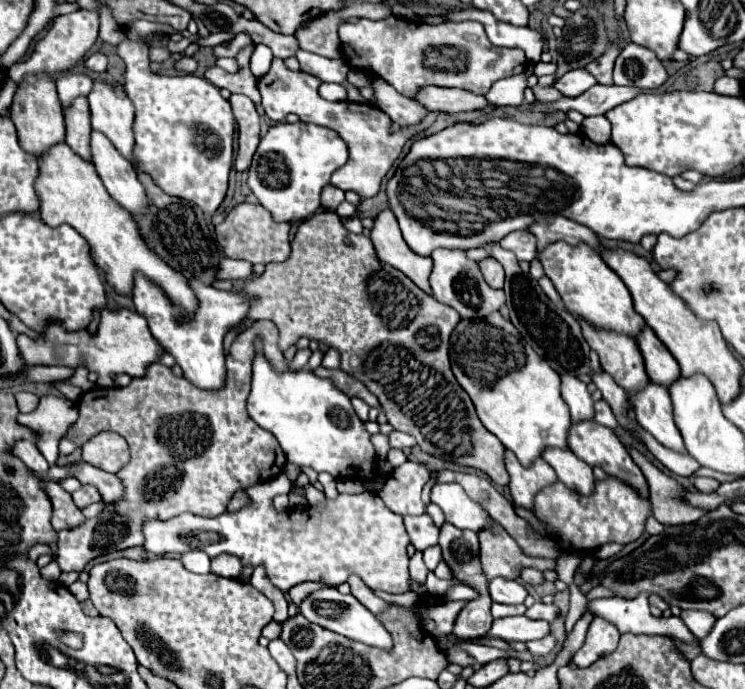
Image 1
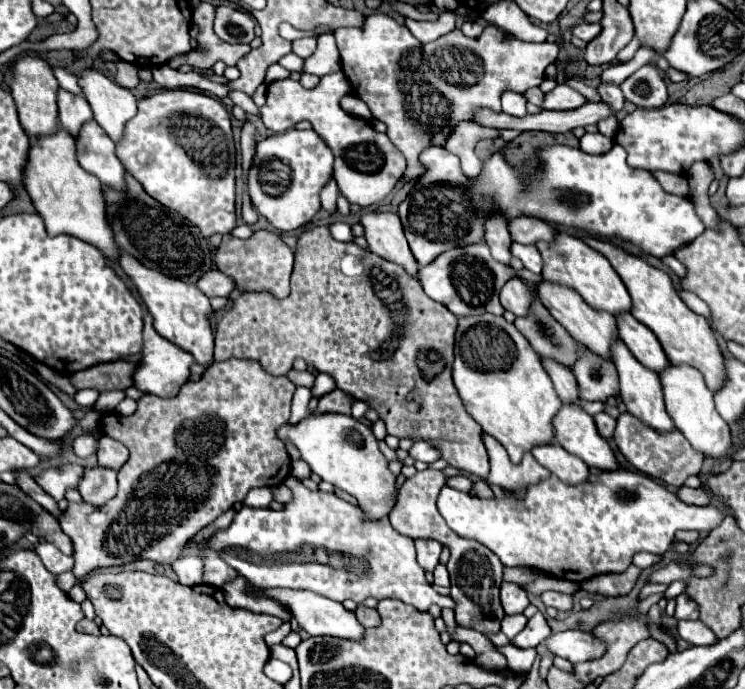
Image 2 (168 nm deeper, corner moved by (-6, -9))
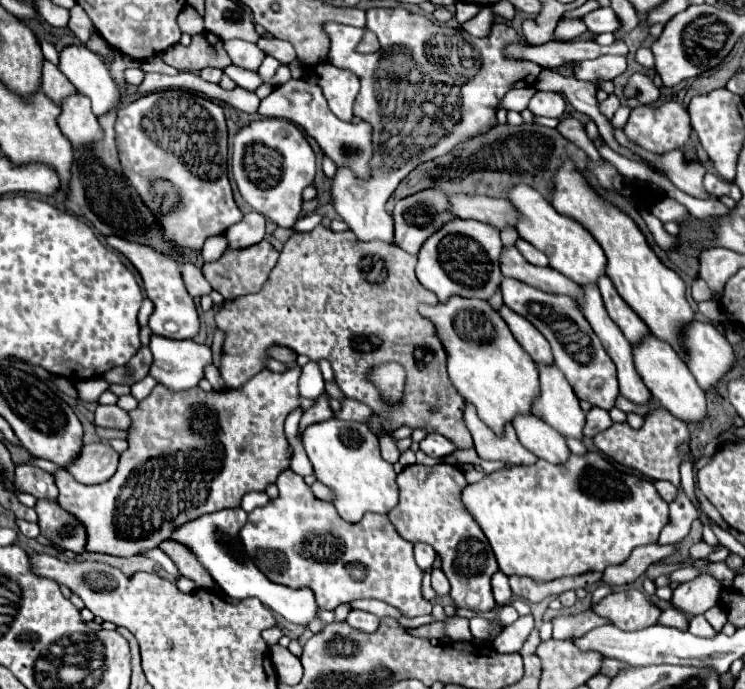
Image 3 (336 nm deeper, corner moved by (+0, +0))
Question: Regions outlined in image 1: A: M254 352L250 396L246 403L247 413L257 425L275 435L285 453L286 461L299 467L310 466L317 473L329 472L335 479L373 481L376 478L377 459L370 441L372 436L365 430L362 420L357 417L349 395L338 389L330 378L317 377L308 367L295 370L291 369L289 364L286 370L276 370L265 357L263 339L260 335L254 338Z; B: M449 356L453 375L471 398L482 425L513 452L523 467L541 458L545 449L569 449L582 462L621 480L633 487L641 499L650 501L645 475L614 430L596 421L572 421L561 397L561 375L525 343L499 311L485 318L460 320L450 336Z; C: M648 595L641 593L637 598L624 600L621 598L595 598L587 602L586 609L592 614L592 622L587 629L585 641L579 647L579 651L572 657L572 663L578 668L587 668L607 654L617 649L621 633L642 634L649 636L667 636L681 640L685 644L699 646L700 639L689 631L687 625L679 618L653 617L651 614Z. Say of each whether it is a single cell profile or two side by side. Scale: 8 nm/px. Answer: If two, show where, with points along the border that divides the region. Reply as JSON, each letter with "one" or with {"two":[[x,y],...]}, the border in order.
{"A":"one","B":{"two":[[572,421],[568,429],[568,448]]},"C":{"two":[[594,617],[603,617],[620,633]]}}

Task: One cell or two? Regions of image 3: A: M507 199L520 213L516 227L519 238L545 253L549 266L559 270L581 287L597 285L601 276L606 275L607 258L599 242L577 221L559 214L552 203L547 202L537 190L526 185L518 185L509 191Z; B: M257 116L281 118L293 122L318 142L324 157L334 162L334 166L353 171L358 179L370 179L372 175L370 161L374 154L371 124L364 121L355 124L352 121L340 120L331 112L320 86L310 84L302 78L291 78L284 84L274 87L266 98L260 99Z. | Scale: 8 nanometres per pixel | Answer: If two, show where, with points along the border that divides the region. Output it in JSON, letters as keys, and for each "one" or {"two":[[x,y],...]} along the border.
{"A":"one","B":"one"}

